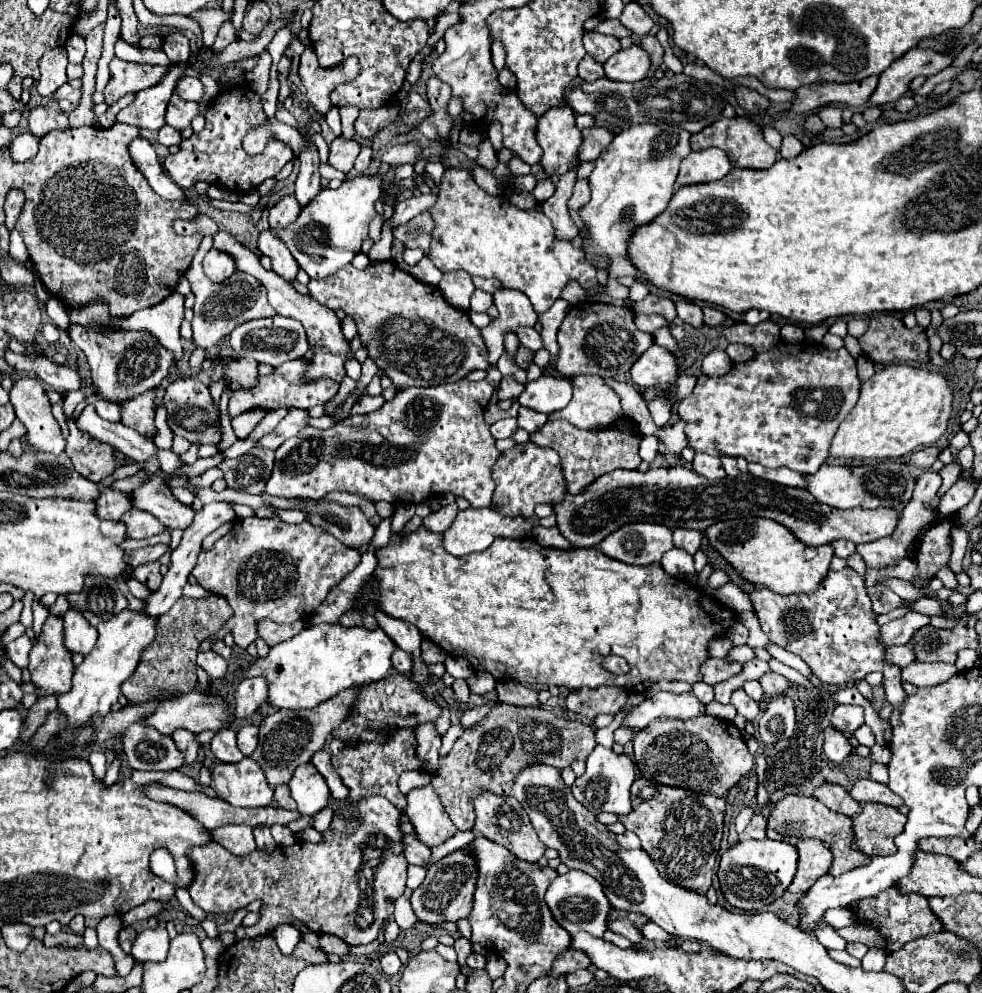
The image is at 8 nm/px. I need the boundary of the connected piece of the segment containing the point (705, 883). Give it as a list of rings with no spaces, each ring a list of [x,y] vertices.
[[[635,779],[631,787],[631,801],[633,811],[621,817],[621,823],[641,839],[641,847],[649,853],[661,877],[697,893],[707,893],[719,859],[727,807],[725,799],[657,785],[647,779]]]

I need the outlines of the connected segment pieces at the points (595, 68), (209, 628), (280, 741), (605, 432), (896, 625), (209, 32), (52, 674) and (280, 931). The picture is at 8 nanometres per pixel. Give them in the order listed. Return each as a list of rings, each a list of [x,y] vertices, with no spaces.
[[[585,55],[579,63],[579,79],[581,81],[597,81],[601,77],[605,77],[603,65],[597,63],[591,55]]]
[[[181,597],[165,615],[159,617],[157,623],[157,637],[149,649],[143,651],[137,671],[129,683],[123,683],[121,691],[131,703],[143,703],[155,699],[159,693],[173,693],[185,689],[187,693],[193,691],[195,685],[195,657],[197,647],[203,639],[217,633],[229,619],[233,611],[223,597],[205,597],[205,599],[189,599]]]
[[[359,687],[345,689],[345,691],[337,693],[333,699],[329,699],[325,703],[319,703],[313,709],[301,709],[301,711],[289,711],[289,709],[285,709],[285,711],[277,711],[277,713],[265,717],[265,721],[259,727],[261,729],[261,733],[259,733],[259,745],[257,745],[257,749],[253,751],[251,757],[265,771],[267,783],[271,787],[287,783],[291,779],[293,771],[299,765],[311,761],[313,753],[319,751],[325,745],[325,741],[331,735],[331,731],[337,725],[341,725],[341,721],[345,719],[347,711],[353,707],[353,703],[357,699],[357,689]]]
[[[547,421],[545,427],[531,433],[531,441],[541,447],[551,447],[561,455],[563,461],[563,473],[567,479],[567,487],[571,495],[581,495],[593,479],[599,479],[601,475],[615,471],[615,469],[637,469],[641,465],[639,455],[639,439],[637,431],[629,431],[629,435],[621,435],[621,431],[613,431],[613,425],[585,431],[577,429],[567,421]]]
[[[909,611],[907,615],[883,625],[879,639],[881,639],[881,643],[885,647],[889,647],[889,645],[905,645],[911,639],[911,635],[917,629],[929,625],[929,621],[931,621],[929,615],[923,615],[923,613],[917,613],[917,611]]]
[[[211,9],[211,11],[197,11],[191,15],[195,21],[199,21],[201,29],[203,29],[203,41],[205,47],[211,47],[215,41],[215,35],[221,27],[221,23],[227,21],[227,15],[221,9]]]
[[[49,613],[39,639],[29,655],[31,681],[39,687],[39,695],[67,693],[71,689],[73,653],[65,647],[61,617]]]
[[[281,925],[271,935],[277,939],[277,945],[283,955],[291,955],[293,949],[297,947],[297,943],[301,941],[301,931],[293,929],[291,925]]]

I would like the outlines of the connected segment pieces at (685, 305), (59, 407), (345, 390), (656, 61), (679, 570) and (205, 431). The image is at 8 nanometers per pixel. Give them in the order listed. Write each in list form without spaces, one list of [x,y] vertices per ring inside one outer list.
[[[681,299],[677,303],[677,315],[693,325],[693,327],[701,327],[703,325],[703,313],[701,313],[701,307],[695,303],[695,301],[687,301],[687,299]]]
[[[64,392],[62,394],[62,398],[60,401],[58,401],[57,403],[55,403],[54,405],[52,405],[52,413],[54,415],[54,417],[57,419],[59,425],[61,425],[61,430],[64,434],[65,437],[67,437],[68,435],[68,426],[66,423],[66,418],[63,414],[63,404],[66,398],[67,392]]]
[[[346,375],[340,383],[338,392],[327,402],[325,411],[329,413],[329,411],[333,411],[337,405],[341,405],[341,403],[347,399],[347,395],[355,389],[355,385],[357,385],[357,382]]]
[[[645,35],[643,39],[641,39],[641,47],[651,55],[651,63],[653,63],[653,67],[659,67],[661,63],[663,63],[663,47],[661,47],[661,43],[657,41],[657,37],[655,35]]]
[[[673,547],[669,553],[663,555],[661,559],[661,565],[663,569],[673,575],[673,577],[691,577],[695,573],[695,567],[693,567],[693,555],[689,555],[687,551],[681,551],[677,547]]]
[[[181,377],[173,381],[165,393],[165,407],[167,407],[167,423],[175,435],[187,439],[189,443],[217,445],[221,441],[221,429],[217,427],[217,421],[221,421],[221,411],[203,381],[193,377]]]

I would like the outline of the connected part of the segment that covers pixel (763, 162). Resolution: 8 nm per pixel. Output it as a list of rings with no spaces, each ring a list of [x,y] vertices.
[[[735,117],[735,119],[719,119],[717,123],[705,127],[703,131],[691,135],[689,139],[693,151],[701,151],[707,147],[719,147],[727,153],[733,167],[745,167],[745,169],[767,169],[777,161],[777,151],[769,147],[763,139],[763,129],[753,123],[747,117]]]

